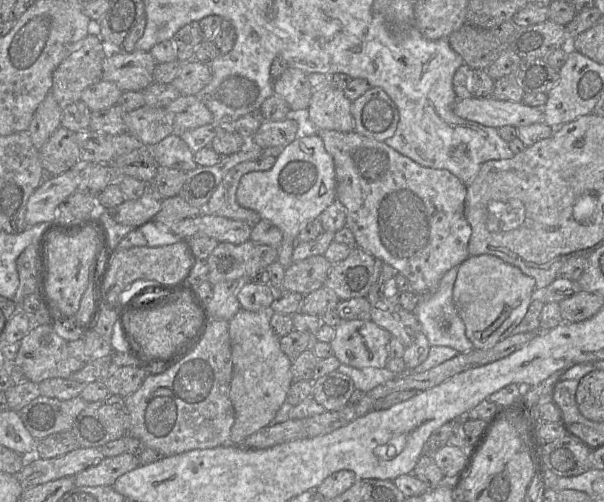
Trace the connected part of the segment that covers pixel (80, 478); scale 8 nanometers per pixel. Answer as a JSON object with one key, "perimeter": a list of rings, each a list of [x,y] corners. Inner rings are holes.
{"perimeter":[[[125,452],[104,458],[99,464],[78,473],[74,477],[75,486],[112,486],[117,478],[140,465],[138,457]]]}

